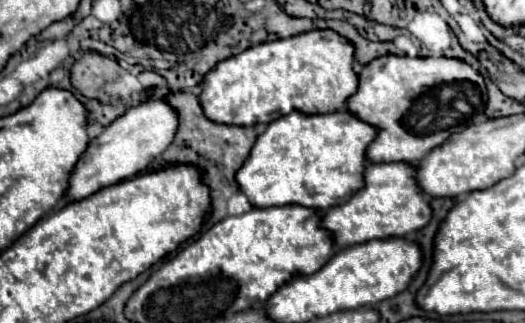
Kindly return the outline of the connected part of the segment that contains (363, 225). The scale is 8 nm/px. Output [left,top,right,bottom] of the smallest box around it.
[320,162,432,248]

